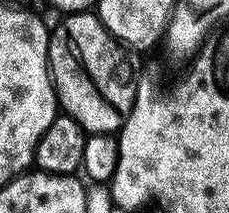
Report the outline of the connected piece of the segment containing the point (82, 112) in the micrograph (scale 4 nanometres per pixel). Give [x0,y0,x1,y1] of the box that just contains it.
[47,17,129,135]

